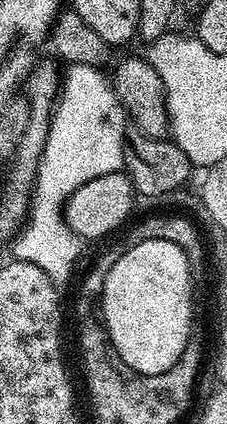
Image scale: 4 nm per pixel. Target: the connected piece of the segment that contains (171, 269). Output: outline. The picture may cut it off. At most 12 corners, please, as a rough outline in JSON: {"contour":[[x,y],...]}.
{"contour":[[129,246],[102,324],[133,371],[161,375],[191,328],[185,251]]}

